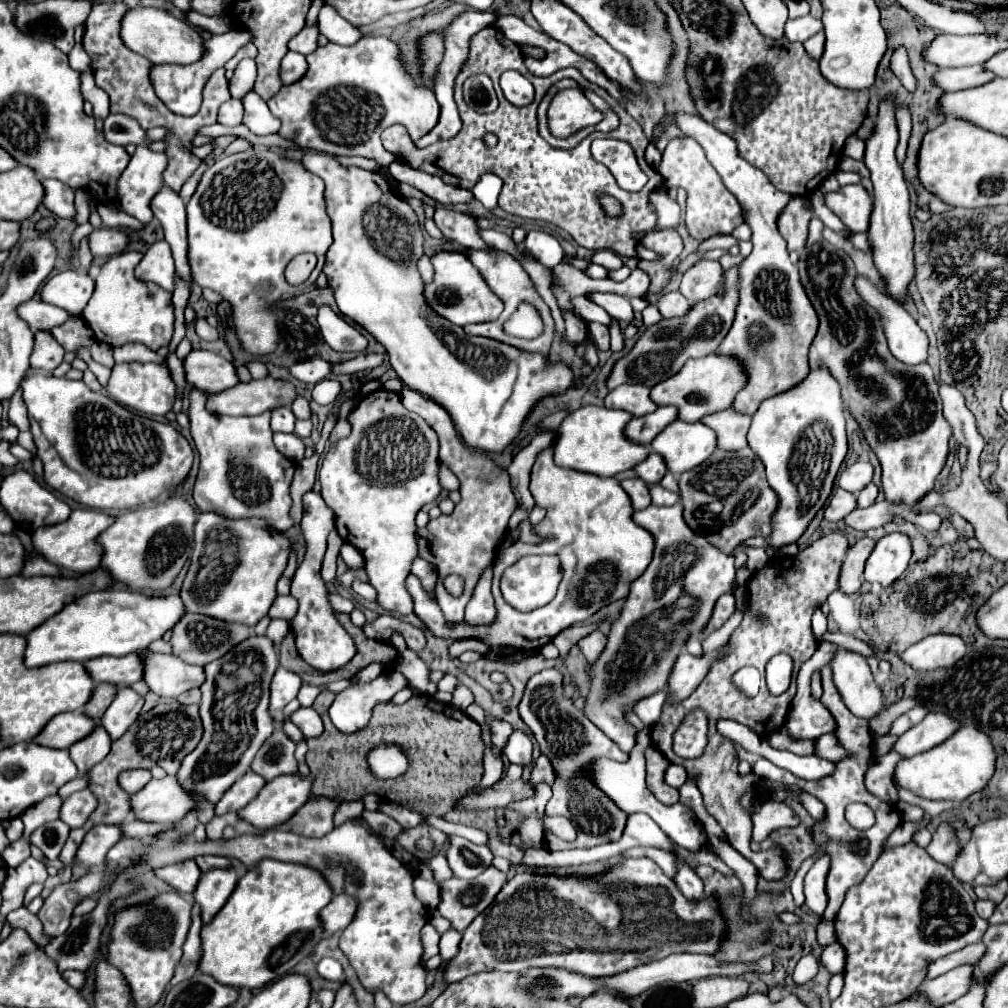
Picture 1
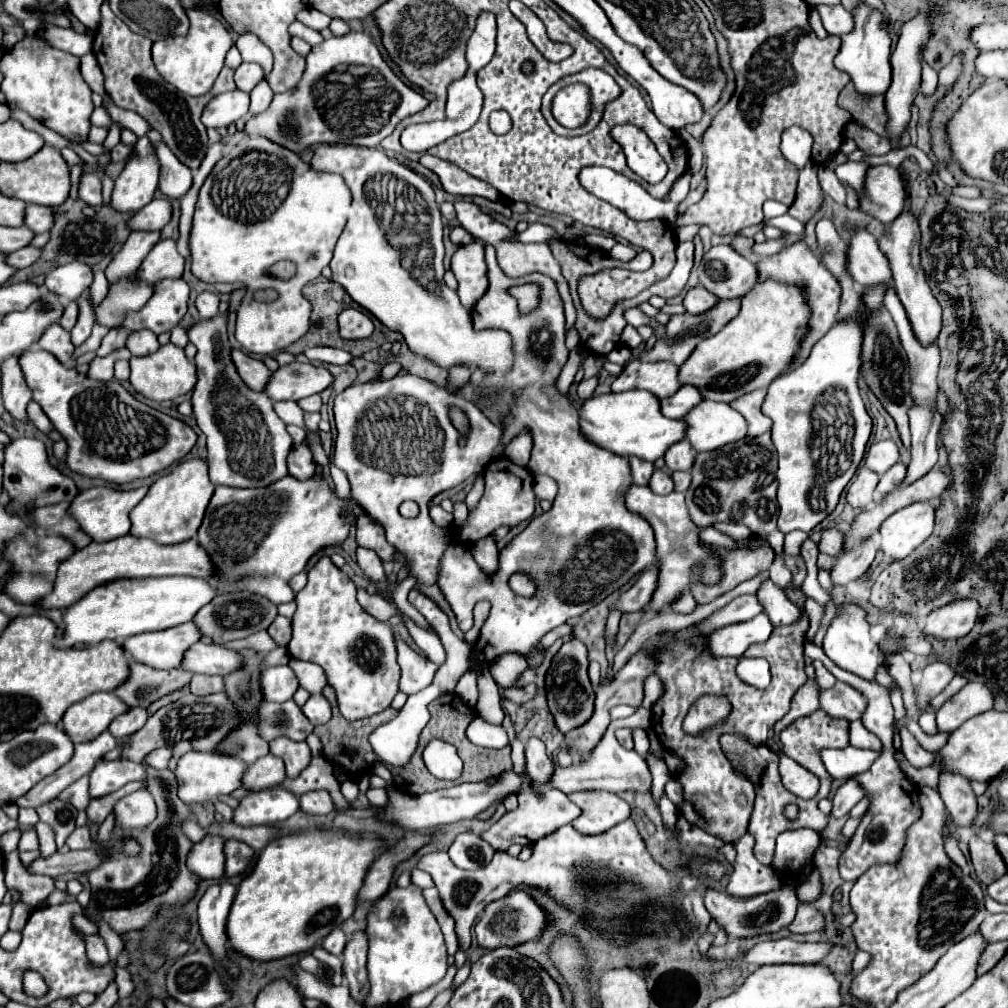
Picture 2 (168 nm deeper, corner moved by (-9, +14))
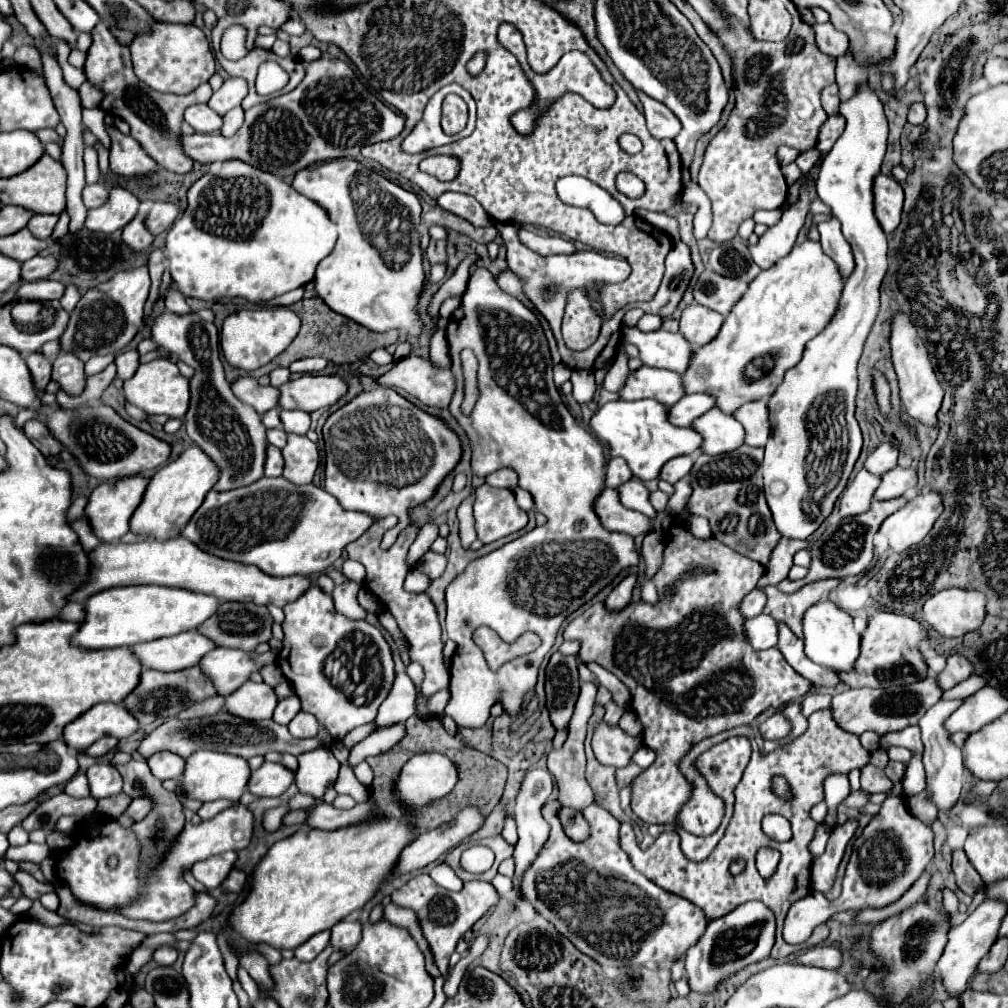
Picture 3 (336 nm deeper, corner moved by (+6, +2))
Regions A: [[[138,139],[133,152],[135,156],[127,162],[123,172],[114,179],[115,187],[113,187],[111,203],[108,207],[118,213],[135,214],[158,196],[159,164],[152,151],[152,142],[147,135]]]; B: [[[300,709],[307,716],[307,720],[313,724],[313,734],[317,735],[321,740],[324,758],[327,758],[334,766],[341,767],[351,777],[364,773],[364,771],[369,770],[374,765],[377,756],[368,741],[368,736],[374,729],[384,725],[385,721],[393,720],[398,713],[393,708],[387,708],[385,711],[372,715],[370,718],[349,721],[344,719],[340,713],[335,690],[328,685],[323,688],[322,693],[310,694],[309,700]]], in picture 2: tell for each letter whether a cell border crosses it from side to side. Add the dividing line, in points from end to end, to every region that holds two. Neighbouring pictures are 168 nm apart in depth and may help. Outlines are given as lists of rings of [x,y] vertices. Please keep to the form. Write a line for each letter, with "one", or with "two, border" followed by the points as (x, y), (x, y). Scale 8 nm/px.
A: one
B: two, border (321, 694), (325, 697), (331, 708), (331, 716), (323, 724), (314, 726)

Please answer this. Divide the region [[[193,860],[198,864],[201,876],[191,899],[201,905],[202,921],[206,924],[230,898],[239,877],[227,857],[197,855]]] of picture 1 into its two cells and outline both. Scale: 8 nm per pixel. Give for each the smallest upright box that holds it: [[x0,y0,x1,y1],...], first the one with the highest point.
[[193,855,231,873],[191,866,238,924]]

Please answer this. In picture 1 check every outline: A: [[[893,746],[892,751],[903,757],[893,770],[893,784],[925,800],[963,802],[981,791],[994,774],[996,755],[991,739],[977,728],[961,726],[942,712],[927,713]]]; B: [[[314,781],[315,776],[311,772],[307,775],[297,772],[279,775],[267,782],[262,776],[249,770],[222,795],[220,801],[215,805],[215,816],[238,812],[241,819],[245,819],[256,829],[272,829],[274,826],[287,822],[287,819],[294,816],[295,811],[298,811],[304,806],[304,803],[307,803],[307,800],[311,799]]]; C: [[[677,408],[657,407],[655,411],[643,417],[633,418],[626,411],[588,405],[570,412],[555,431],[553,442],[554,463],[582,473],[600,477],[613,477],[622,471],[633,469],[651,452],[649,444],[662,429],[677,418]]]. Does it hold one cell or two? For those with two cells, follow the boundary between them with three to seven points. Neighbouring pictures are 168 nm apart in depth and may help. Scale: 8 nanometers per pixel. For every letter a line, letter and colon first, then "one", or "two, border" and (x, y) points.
A: two, border (961, 726), (938, 744), (903, 758)
B: two, border (266, 781), (253, 799), (239, 812)
C: two, border (633, 418), (625, 425), (622, 431), (623, 434), (633, 442), (643, 443), (648, 446)

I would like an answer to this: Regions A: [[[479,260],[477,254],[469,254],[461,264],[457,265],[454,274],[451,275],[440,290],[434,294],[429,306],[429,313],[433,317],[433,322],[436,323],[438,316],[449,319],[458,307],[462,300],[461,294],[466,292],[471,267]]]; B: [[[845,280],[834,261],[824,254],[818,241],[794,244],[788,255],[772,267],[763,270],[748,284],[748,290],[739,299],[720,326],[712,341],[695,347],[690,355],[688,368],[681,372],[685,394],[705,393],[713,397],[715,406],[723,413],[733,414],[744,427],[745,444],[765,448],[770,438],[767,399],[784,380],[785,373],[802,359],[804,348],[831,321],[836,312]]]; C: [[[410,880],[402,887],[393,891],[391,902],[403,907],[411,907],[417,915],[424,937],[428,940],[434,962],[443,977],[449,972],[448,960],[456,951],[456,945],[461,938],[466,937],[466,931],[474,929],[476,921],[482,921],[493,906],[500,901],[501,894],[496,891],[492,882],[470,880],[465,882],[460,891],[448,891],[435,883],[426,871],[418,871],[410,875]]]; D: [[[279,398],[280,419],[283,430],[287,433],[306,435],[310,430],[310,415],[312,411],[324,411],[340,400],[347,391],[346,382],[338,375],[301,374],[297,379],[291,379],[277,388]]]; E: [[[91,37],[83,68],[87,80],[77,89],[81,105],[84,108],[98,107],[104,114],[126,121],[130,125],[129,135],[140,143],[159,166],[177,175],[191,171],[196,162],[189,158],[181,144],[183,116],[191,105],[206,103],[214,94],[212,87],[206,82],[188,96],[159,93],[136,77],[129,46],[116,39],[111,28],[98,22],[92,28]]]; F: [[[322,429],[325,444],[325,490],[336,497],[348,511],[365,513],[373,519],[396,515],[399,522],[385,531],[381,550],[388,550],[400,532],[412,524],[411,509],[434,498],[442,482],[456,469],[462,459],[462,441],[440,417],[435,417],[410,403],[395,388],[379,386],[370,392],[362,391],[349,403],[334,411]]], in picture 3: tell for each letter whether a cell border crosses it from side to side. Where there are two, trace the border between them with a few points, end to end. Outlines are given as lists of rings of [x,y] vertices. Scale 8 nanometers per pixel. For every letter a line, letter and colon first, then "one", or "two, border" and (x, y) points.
A: two, border (460, 296), (448, 296), (438, 306), (439, 314)
B: two, border (766, 400), (756, 399), (744, 402), (733, 414)
C: one
D: two, border (281, 410), (300, 409), (308, 413)
E: two, border (87, 80), (102, 94), (99, 107)
F: one

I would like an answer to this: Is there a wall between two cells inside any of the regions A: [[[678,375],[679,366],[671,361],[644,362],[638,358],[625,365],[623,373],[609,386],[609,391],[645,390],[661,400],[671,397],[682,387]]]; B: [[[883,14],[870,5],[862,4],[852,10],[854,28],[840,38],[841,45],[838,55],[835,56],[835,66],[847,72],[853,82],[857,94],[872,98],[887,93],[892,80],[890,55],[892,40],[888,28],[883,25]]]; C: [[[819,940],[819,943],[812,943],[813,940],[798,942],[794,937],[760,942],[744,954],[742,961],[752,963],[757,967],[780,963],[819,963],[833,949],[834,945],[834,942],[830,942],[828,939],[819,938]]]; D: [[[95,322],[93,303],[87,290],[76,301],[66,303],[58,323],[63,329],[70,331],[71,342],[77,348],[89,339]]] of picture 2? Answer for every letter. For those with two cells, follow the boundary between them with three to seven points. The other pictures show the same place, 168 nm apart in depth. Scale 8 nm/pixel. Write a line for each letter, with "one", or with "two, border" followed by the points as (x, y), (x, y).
A: one
B: one
C: one
D: two, border (76, 301), (77, 316), (75, 324), (70, 331)

